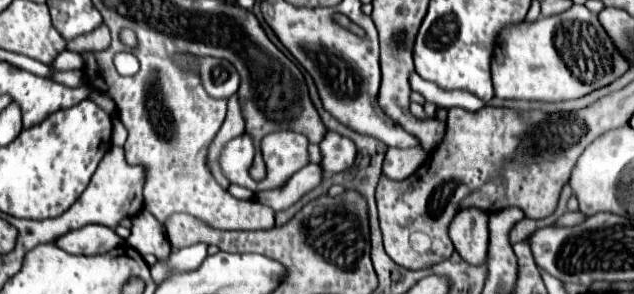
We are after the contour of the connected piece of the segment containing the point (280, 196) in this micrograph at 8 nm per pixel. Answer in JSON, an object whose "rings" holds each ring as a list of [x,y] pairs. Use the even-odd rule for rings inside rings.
{"rings":[[[309,163],[301,171],[297,171],[279,191],[261,191],[255,195],[255,199],[263,205],[269,205],[273,211],[289,209],[293,203],[297,203],[307,191],[315,189],[321,183],[321,167],[315,163]]]}

